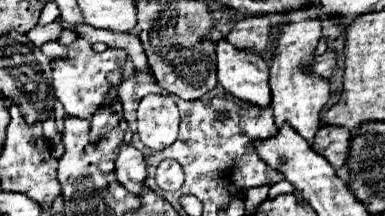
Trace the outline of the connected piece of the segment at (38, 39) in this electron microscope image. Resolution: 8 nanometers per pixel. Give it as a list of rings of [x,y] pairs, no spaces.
[[[55,20],[55,22],[51,22],[49,26],[35,26],[35,28],[27,34],[27,38],[29,38],[31,44],[43,46],[45,42],[55,40],[61,30],[63,30],[63,28],[61,28],[61,20]]]

